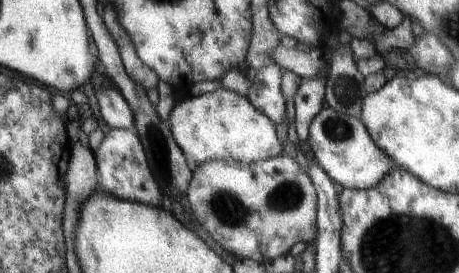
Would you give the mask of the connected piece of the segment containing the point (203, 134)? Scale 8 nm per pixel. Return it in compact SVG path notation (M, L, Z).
M223 87L202 95L186 94L184 99L177 100L170 113L169 122L174 127L173 134L178 147L184 152L186 159L191 159L194 166L210 160L234 160L249 164L280 156L282 153L275 125L266 113L258 111L246 96L238 95Z

